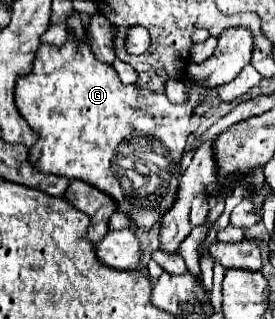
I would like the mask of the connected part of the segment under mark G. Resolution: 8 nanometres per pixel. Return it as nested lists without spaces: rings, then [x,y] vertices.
[[[226,28],[218,38],[218,48],[212,58],[200,64],[188,66],[188,76],[194,78],[200,86],[188,88],[188,104],[172,104],[164,93],[148,92],[138,86],[126,86],[120,82],[112,64],[100,62],[90,48],[90,36],[84,32],[82,38],[76,38],[74,30],[68,30],[68,40],[62,46],[40,44],[34,66],[28,74],[20,76],[16,82],[16,106],[24,120],[40,134],[36,148],[30,152],[30,160],[40,172],[64,176],[68,180],[84,180],[102,192],[114,196],[118,210],[126,212],[138,228],[152,228],[156,220],[164,216],[172,196],[176,196],[176,186],[180,178],[178,162],[186,148],[186,138],[190,134],[188,120],[194,108],[202,102],[204,94],[220,84],[234,80],[246,64],[252,60],[254,36],[248,28]]]

